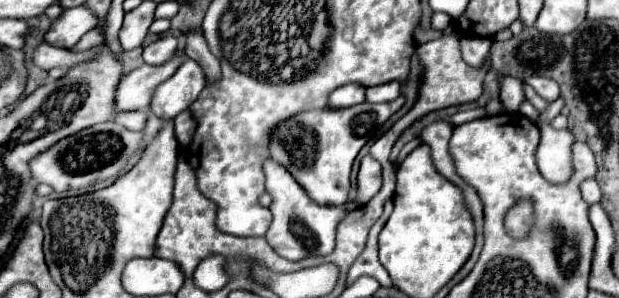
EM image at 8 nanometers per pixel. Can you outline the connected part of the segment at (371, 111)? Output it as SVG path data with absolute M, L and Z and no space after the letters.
M404 99L388 103L360 103L346 109L312 109L294 115L282 123L270 141L270 153L276 163L286 167L300 187L318 205L342 205L350 193L350 173L358 151L378 131L392 113L404 105Z

